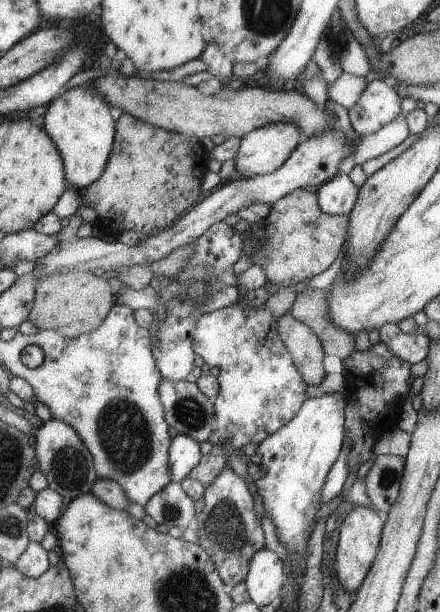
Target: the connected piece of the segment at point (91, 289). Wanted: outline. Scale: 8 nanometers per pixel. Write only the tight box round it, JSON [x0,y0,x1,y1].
[27,270,112,338]

